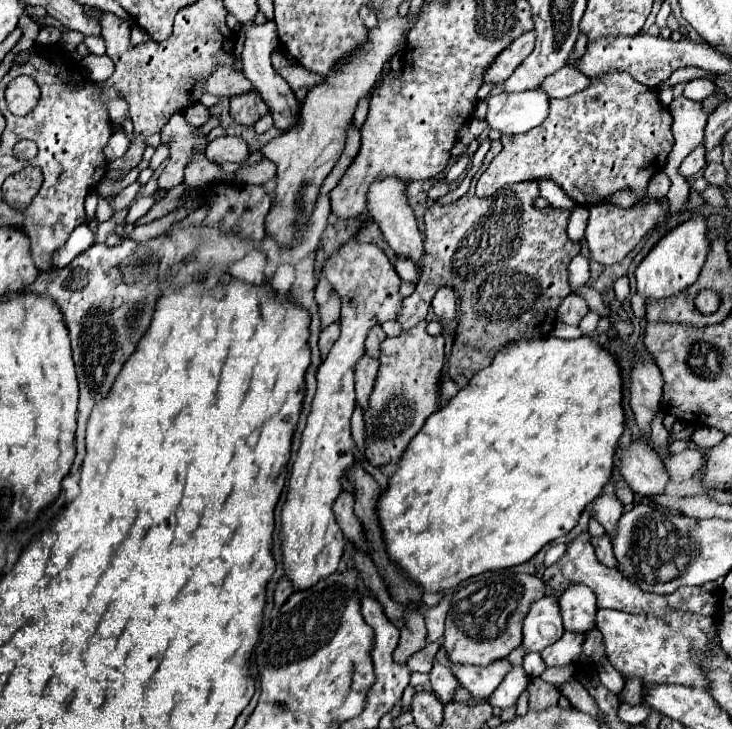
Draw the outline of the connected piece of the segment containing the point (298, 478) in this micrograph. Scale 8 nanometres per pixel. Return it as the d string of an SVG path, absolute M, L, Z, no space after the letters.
M350 238L324 260L320 272L340 296L342 332L318 368L318 390L302 432L298 456L292 466L288 496L280 516L284 576L292 582L294 590L308 590L322 578L334 574L338 568L344 550L344 534L334 520L332 504L334 496L342 492L342 478L346 478L344 472L354 464L354 440L350 436L350 416L356 404L354 366L364 354L368 330L376 324L396 320L396 314L402 308L402 296L398 294L400 278L394 274L394 266L388 256L376 244L360 244Z

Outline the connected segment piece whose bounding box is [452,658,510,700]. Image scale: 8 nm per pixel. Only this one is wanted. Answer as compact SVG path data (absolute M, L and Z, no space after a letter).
M500 660L500 662L492 662L492 666L454 666L454 676L458 678L458 682L476 698L476 700L488 700L492 696L492 692L498 688L498 684L502 682L504 674L508 672L510 662Z

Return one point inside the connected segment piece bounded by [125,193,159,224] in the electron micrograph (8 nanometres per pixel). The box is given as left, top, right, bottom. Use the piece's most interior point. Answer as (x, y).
(139, 208)

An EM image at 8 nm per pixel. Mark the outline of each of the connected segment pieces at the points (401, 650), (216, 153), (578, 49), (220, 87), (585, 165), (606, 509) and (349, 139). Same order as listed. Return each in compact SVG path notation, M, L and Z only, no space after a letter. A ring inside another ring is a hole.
M406 610L406 630L402 630L400 642L394 650L394 662L406 664L412 654L426 646L426 626L418 610Z
M220 136L212 140L206 148L206 158L210 162L244 162L250 156L248 144L238 136Z
M580 32L574 46L574 51L569 57L568 60L569 64L574 66L574 64L576 64L576 62L584 55L586 51L587 42L588 42L587 36Z
M218 66L218 70L208 78L206 82L206 92L210 94L220 94L220 96L240 96L252 92L254 86L242 72L234 72L232 68Z
M610 70L608 74L590 78L590 86L582 92L568 98L550 100L548 118L538 128L532 128L526 134L502 134L500 142L504 148L478 178L476 194L484 198L506 184L550 178L580 206L594 206L618 190L632 190L642 196L650 178L664 170L666 158L674 146L670 128L672 114L666 106L662 106L656 90L642 86L626 72Z
M604 488L600 492L600 496L592 502L590 514L604 526L606 534L610 538L614 538L614 534L618 532L618 520L624 514L624 504L618 500L618 496L614 494L612 488Z
M350 122L350 126L346 128L346 146L344 146L344 150L340 154L340 160L336 162L336 166L332 168L332 172L324 180L322 190L320 190L322 194L330 194L334 190L334 186L340 182L340 178L344 176L348 166L354 162L358 150L360 150L360 128L356 128L354 122Z

